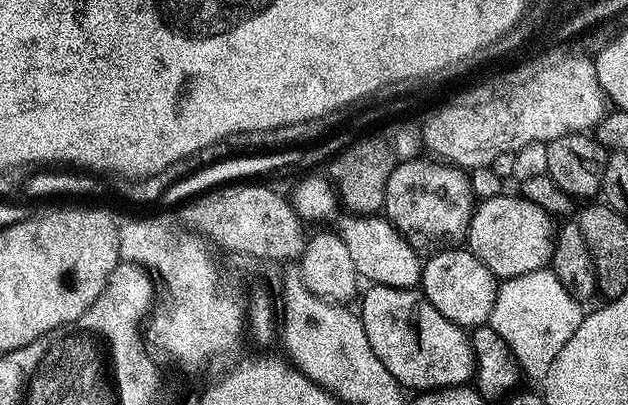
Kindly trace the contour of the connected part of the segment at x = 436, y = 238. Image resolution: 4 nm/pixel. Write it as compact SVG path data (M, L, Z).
M417 155L412 160L401 160L394 167L390 175L390 183L386 183L382 213L408 240L410 247L414 247L421 255L431 255L440 253L443 249L457 248L467 238L473 208L474 194L469 174L465 170L443 159L429 159L427 156Z

